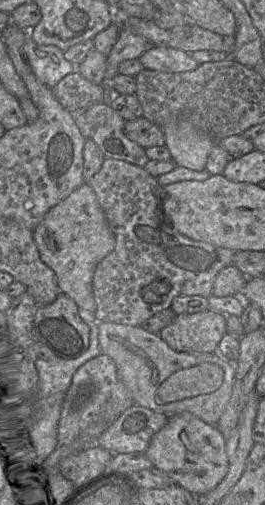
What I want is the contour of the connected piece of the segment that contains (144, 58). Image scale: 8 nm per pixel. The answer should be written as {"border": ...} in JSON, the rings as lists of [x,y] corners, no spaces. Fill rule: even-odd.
{"border":[[[150,46],[138,59],[144,69],[162,72],[191,71],[199,65],[189,53],[171,47]]]}

